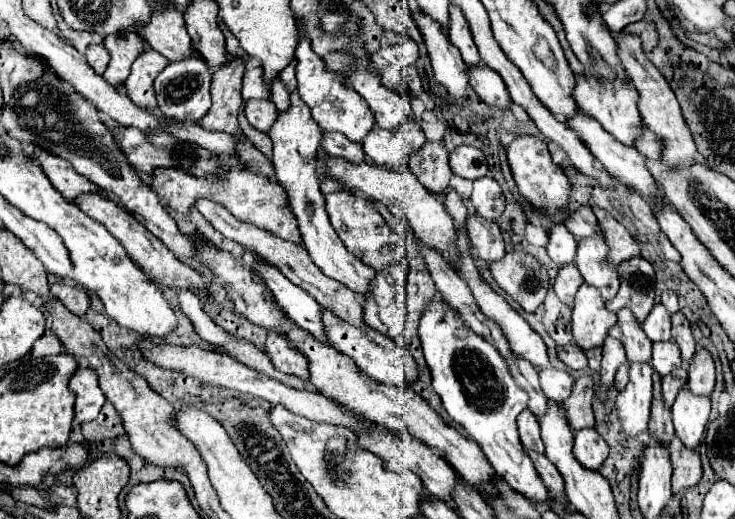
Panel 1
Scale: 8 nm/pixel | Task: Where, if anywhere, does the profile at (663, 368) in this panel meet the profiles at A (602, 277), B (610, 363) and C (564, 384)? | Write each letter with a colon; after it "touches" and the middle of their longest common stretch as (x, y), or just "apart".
A: apart
B: apart
C: apart

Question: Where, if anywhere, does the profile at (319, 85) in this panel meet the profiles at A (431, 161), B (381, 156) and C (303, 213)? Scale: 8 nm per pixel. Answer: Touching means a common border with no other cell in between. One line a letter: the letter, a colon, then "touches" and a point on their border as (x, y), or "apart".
A: apart
B: touches (367, 134)
C: touches (302, 99)

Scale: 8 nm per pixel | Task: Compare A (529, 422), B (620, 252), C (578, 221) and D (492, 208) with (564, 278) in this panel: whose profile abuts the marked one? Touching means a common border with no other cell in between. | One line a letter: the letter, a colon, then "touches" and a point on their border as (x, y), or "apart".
A: apart
B: apart
C: apart
D: apart

